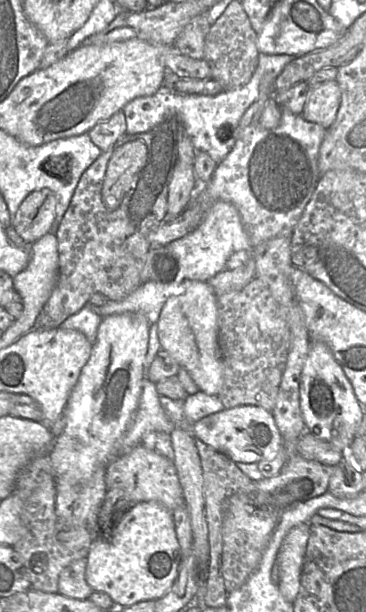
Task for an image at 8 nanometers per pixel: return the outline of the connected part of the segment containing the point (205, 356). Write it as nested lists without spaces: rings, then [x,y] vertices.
[[[191,280],[181,294],[167,299],[156,323],[161,349],[167,351],[188,372],[201,392],[211,396],[218,396],[223,386],[216,299],[207,281]]]

